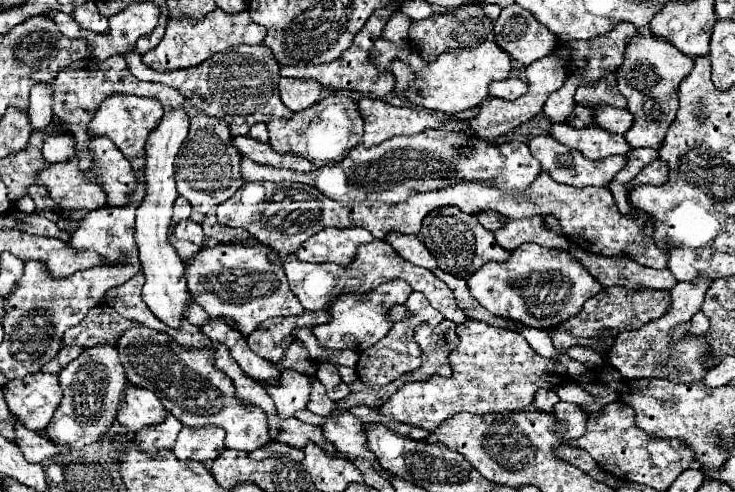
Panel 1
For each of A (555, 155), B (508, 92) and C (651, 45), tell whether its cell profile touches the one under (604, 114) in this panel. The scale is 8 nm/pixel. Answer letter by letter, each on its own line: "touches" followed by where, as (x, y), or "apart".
A: apart
B: apart
C: touches (633, 122)

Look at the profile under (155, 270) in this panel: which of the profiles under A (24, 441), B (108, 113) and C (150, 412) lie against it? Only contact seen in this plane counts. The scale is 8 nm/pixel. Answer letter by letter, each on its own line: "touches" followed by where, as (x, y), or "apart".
A: apart
B: touches (146, 139)
C: apart

